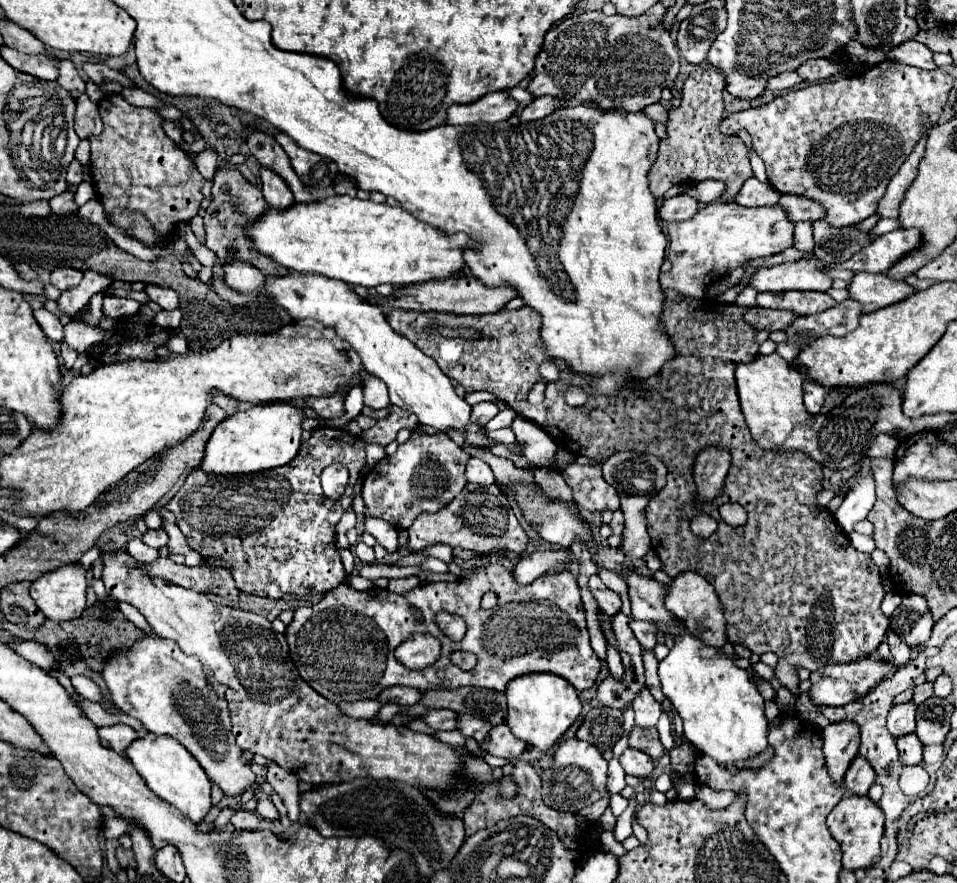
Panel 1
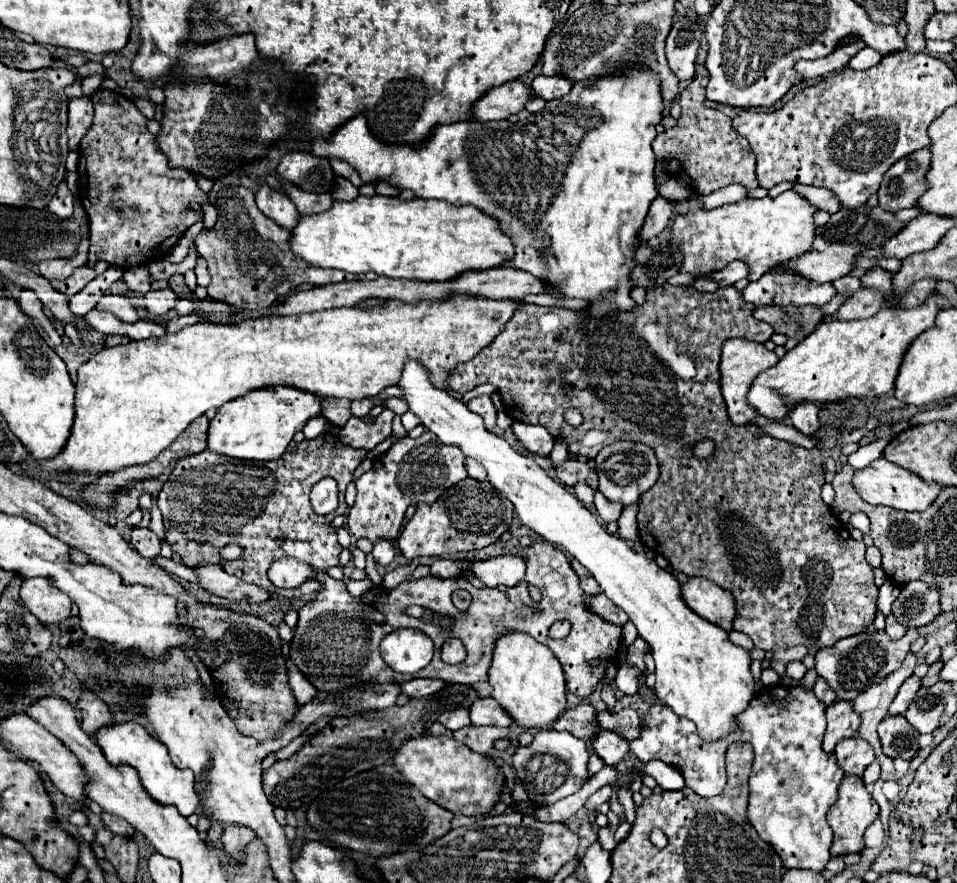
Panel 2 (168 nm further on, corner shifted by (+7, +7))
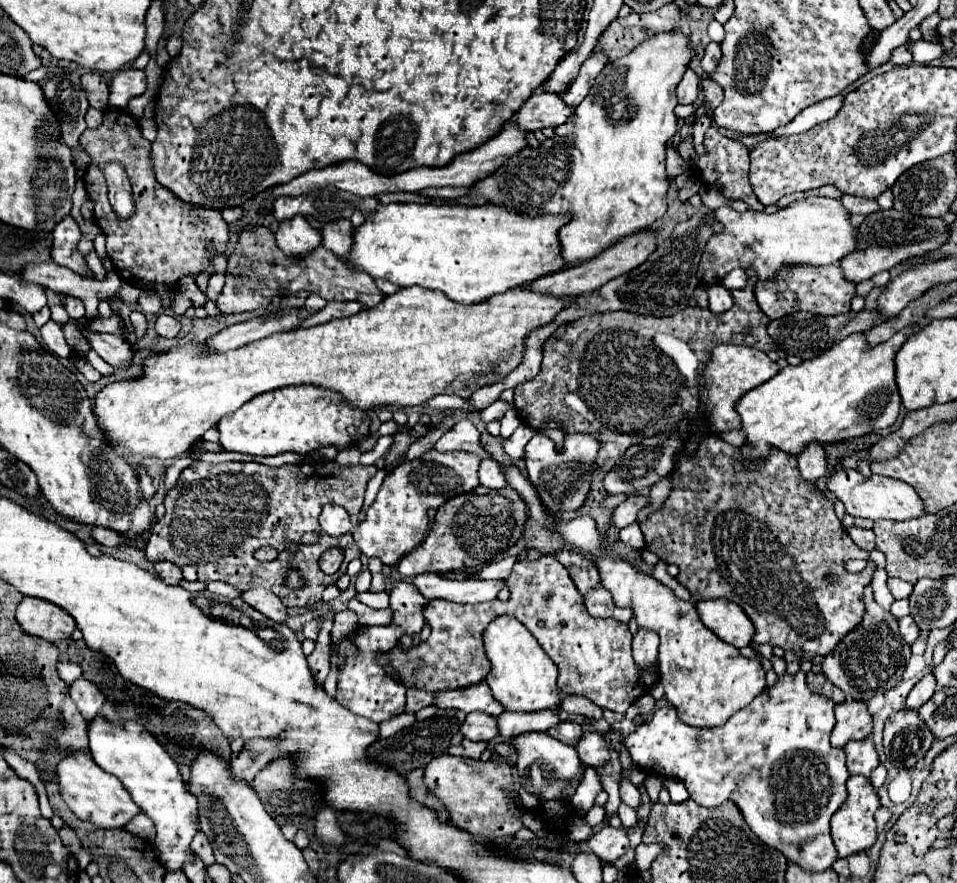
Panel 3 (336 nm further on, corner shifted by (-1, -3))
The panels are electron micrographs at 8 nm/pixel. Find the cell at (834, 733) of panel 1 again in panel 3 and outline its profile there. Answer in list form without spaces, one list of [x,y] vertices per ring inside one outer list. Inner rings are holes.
[[[843,701],[835,705],[835,729],[831,735],[833,747],[845,747],[851,739],[863,739],[871,733],[873,721],[867,711],[867,703]]]

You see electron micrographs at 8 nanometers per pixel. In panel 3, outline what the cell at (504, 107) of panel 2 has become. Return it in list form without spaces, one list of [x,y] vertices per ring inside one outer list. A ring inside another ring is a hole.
[[[535,91],[525,105],[515,113],[513,121],[519,127],[525,127],[527,131],[537,131],[545,127],[559,127],[567,123],[567,119],[573,115],[573,109],[563,103],[561,97]]]

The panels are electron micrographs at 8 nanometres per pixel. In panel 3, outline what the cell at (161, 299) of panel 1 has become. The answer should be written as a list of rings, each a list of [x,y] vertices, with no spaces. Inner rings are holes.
[[[161,313],[155,321],[155,331],[159,337],[165,337],[165,339],[175,339],[181,331],[181,323],[169,315],[169,313]]]

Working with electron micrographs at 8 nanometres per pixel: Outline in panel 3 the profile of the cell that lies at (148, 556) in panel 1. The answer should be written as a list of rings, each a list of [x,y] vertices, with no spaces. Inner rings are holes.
[[[213,581],[213,583],[207,583],[207,589],[211,593],[217,593],[217,595],[223,595],[223,597],[229,597],[229,599],[235,599],[235,597],[241,597],[241,591],[229,583],[223,583],[223,581]]]

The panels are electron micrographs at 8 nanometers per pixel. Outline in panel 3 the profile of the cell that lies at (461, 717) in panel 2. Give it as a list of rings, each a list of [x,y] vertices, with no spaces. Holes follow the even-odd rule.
[[[469,713],[461,725],[461,733],[469,741],[493,741],[499,735],[497,719],[485,713]]]

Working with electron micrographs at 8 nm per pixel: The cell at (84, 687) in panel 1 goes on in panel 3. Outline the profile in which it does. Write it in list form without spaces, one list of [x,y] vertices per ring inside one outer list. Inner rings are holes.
[[[69,661],[57,663],[57,671],[65,683],[73,683],[77,677],[81,677],[81,667],[77,663],[69,663]]]

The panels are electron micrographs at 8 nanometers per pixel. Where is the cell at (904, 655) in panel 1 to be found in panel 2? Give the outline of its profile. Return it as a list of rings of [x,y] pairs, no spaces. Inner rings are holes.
[[[889,615],[887,619],[887,627],[885,627],[885,633],[889,635],[889,639],[901,639],[903,635],[905,635],[905,631],[907,631],[907,627],[903,627],[903,625],[899,625],[897,621],[895,621],[895,617],[893,615]]]

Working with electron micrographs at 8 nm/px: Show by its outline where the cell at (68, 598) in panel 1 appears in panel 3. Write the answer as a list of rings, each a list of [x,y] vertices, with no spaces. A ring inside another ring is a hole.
[[[23,597],[17,605],[15,617],[25,633],[41,637],[51,643],[69,639],[75,631],[75,621],[71,619],[71,615],[67,615],[53,603],[41,599]]]

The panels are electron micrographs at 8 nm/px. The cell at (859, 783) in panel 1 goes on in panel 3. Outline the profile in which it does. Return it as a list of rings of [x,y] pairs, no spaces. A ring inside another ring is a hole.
[[[869,737],[861,739],[861,741],[849,741],[843,749],[847,753],[847,769],[853,775],[869,777],[871,771],[879,765],[875,745],[873,745],[873,741]]]

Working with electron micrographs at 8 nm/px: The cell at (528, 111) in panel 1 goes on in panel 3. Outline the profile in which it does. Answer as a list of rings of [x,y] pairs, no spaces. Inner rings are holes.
[[[599,51],[599,53],[591,53],[591,57],[583,63],[575,83],[571,85],[571,91],[567,91],[567,95],[561,95],[561,99],[569,105],[569,107],[577,107],[579,101],[585,99],[585,95],[589,93],[589,89],[593,87],[595,83],[595,77],[597,73],[607,65],[609,57],[605,51]]]

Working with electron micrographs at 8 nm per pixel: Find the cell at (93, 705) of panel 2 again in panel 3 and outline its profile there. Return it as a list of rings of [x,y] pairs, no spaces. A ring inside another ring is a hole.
[[[79,677],[69,685],[69,695],[75,701],[77,709],[81,711],[81,715],[91,721],[93,717],[99,715],[103,703],[105,703],[105,695],[87,679]]]

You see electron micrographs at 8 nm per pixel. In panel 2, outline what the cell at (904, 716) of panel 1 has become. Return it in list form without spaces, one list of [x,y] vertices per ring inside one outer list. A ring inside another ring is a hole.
[[[909,677],[903,685],[901,685],[901,689],[899,689],[899,693],[895,695],[895,699],[893,699],[893,703],[889,705],[889,715],[905,715],[905,711],[907,711],[907,707],[909,707],[909,703],[913,701],[913,697],[915,697],[915,693],[917,693],[917,689],[921,687],[921,679],[919,677]]]

